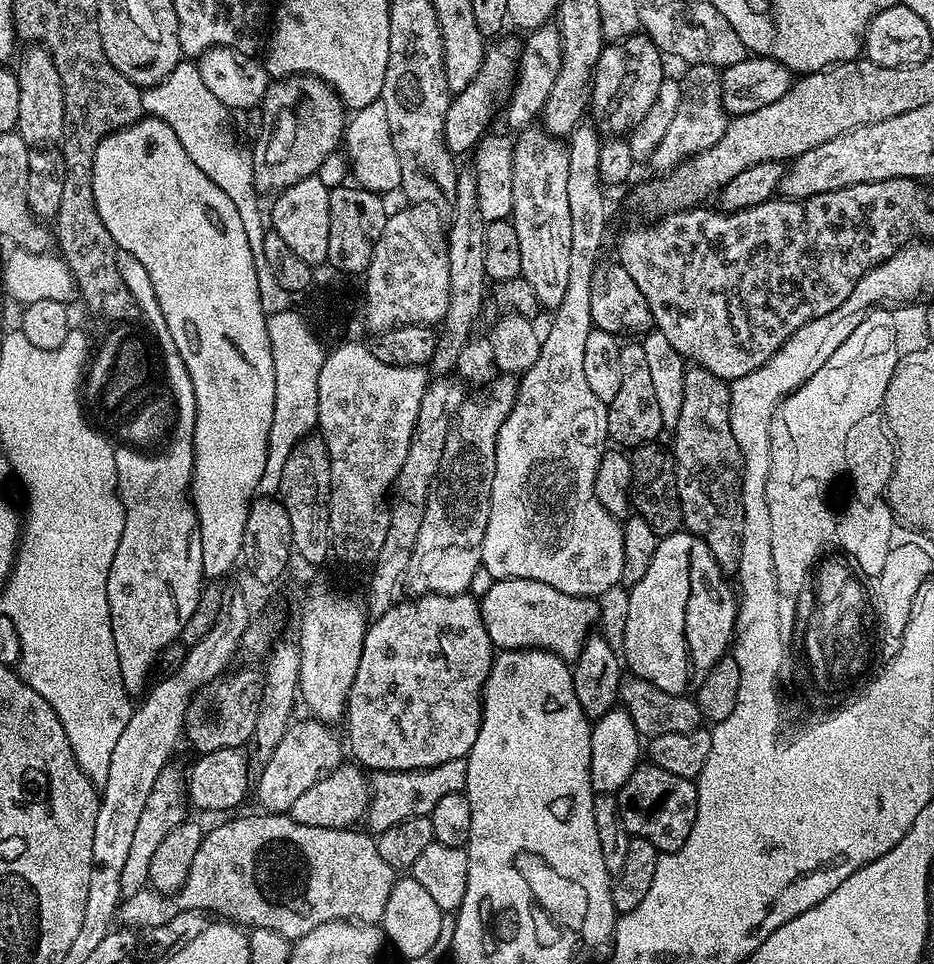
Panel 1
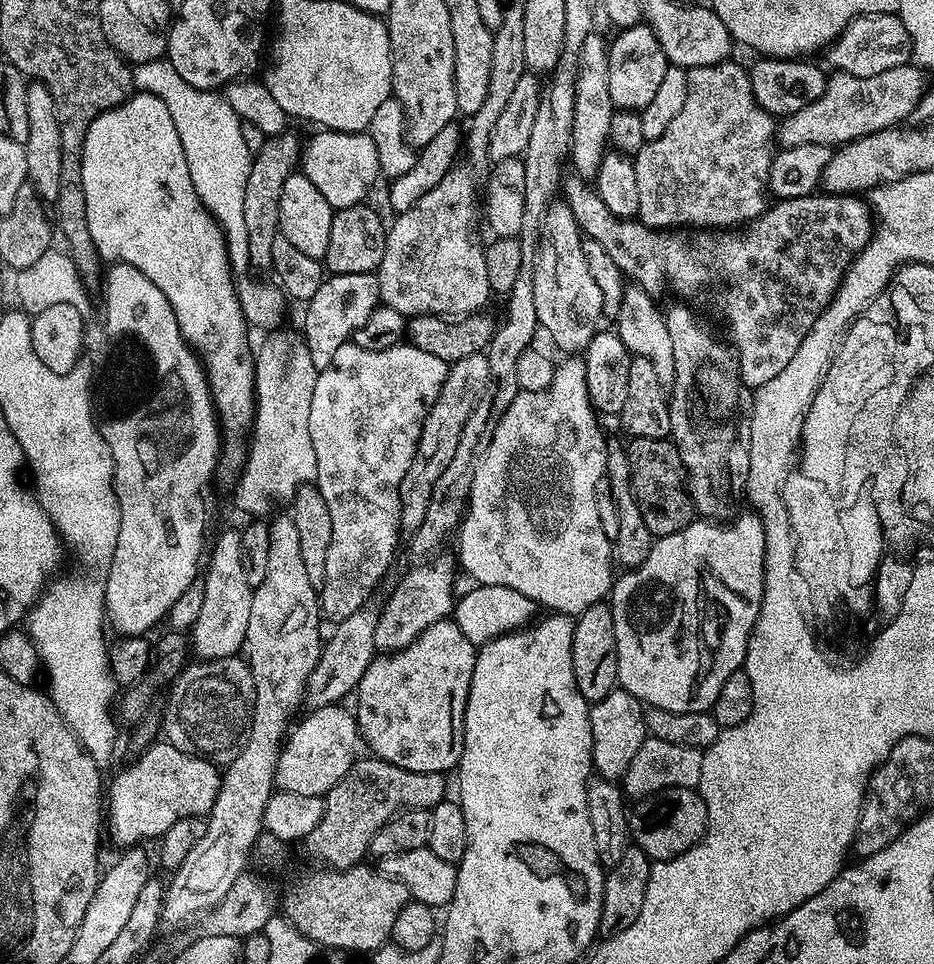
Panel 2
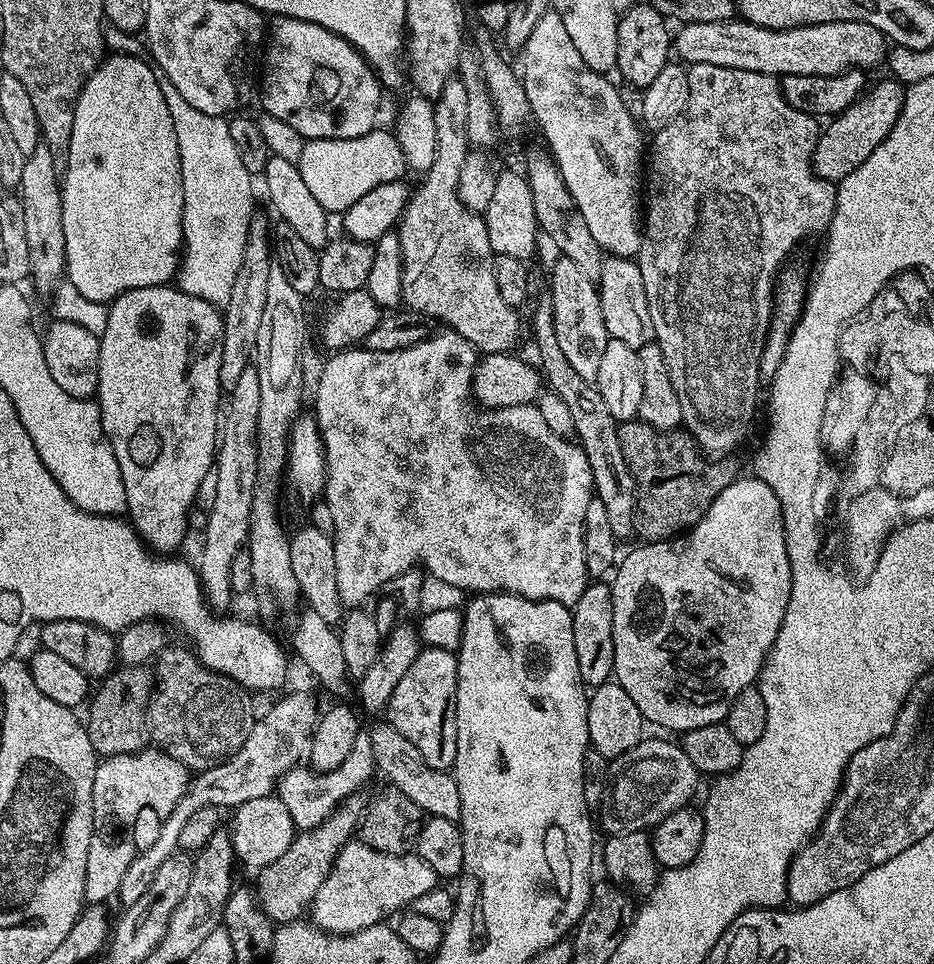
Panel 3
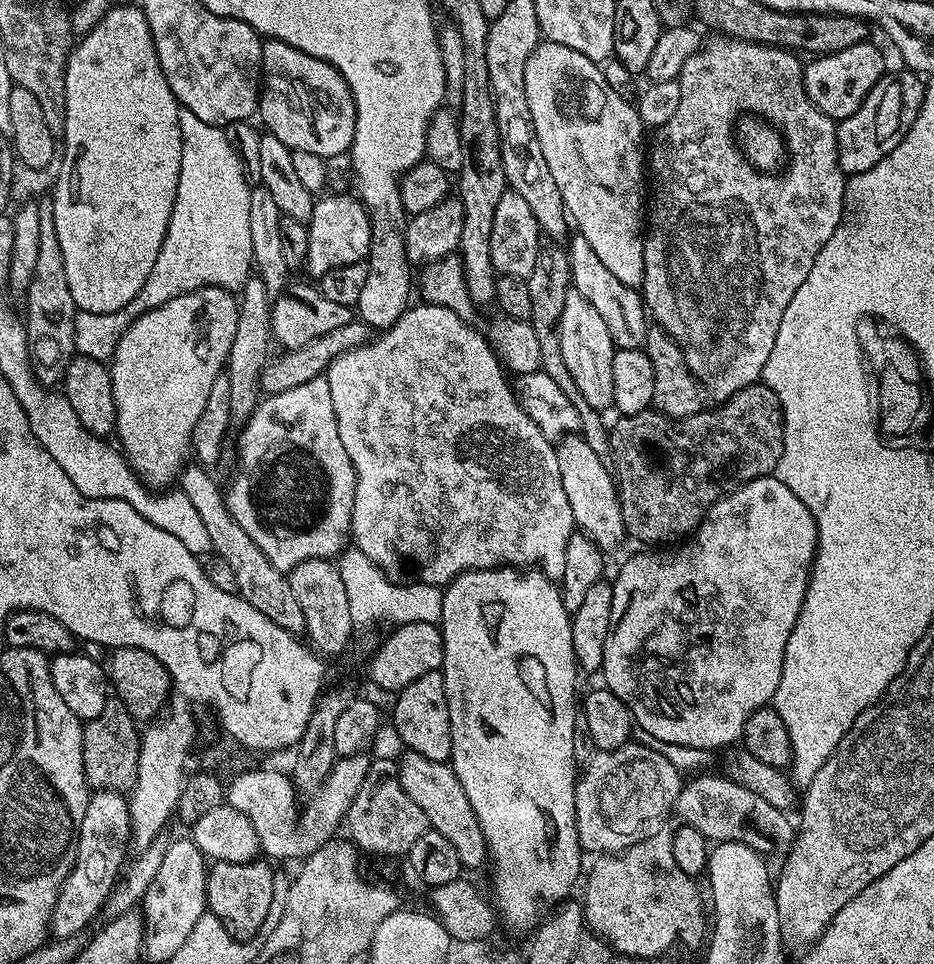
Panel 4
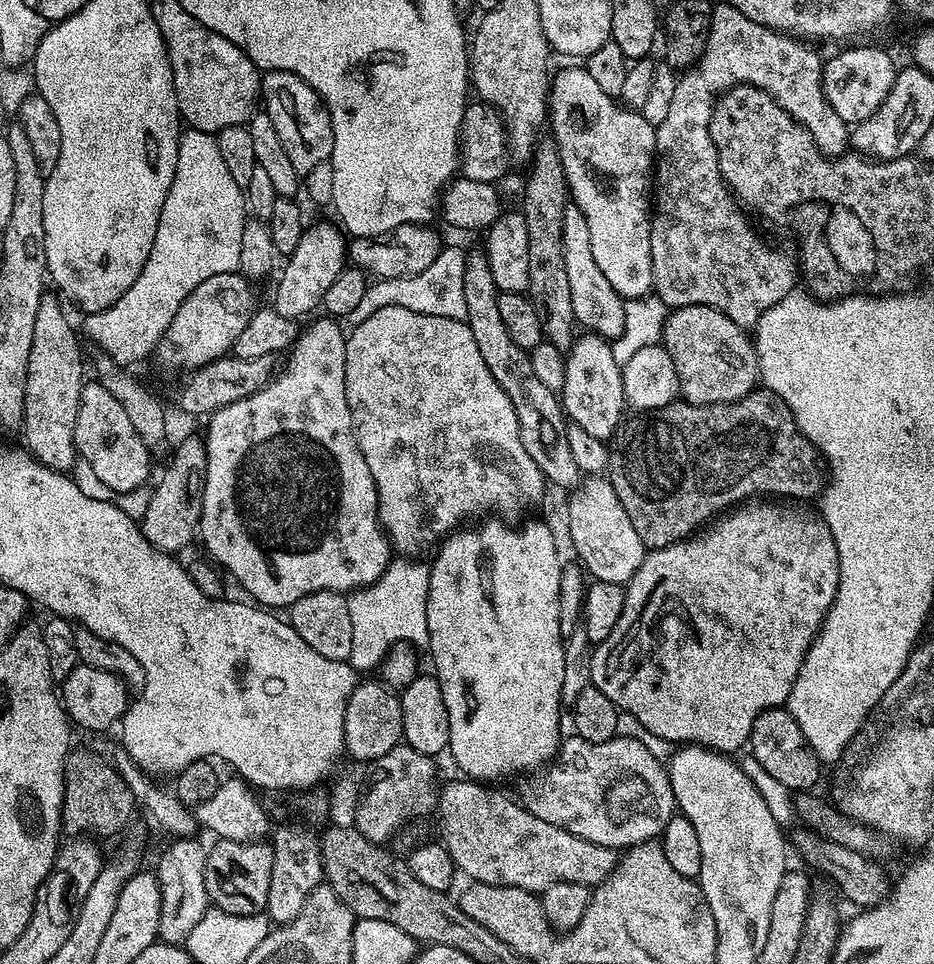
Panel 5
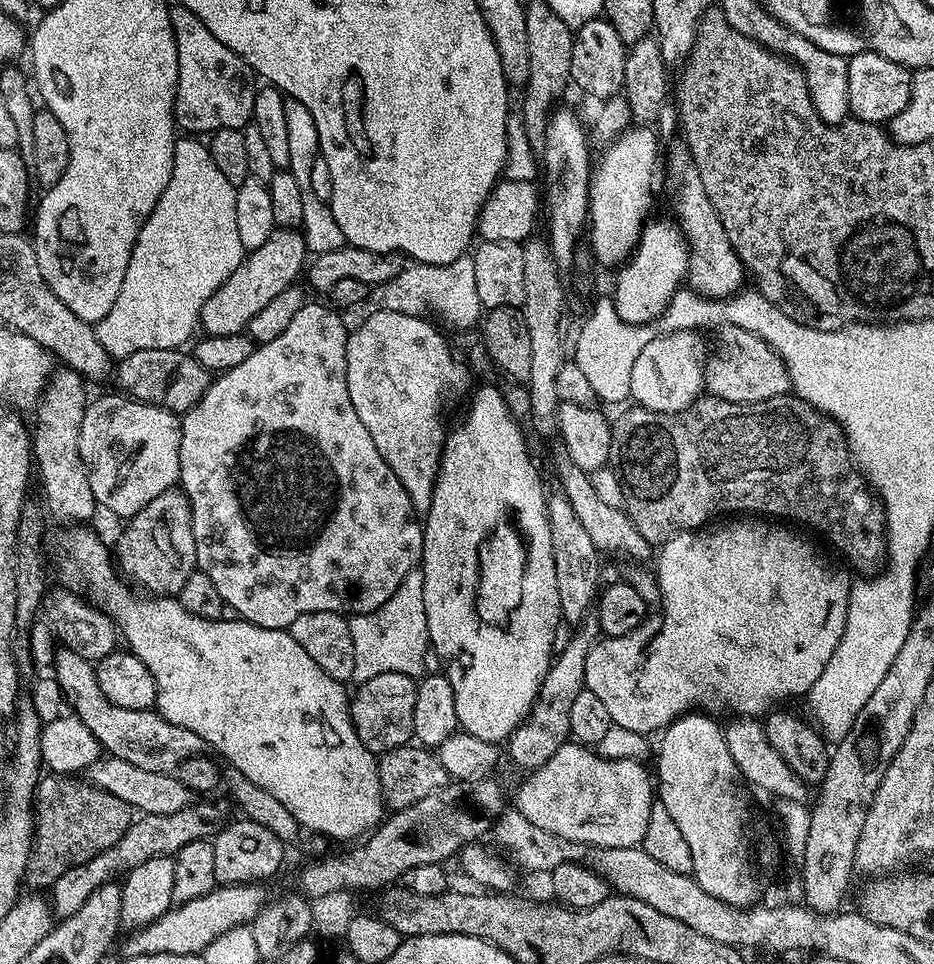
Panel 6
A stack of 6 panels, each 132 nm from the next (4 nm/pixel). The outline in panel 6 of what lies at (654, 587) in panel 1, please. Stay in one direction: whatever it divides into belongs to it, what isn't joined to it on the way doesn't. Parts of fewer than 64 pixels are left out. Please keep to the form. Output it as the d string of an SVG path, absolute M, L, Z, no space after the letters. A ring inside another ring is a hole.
M746 518L742 524L730 524L724 528L707 530L693 530L683 532L670 538L659 549L658 559L655 561L654 575L656 584L660 588L660 621L657 624L645 622L625 636L609 636L595 643L586 658L585 688L589 688L601 700L610 713L613 725L625 727L643 734L659 733L684 715L685 712L699 706L708 710L711 704L721 704L729 708L730 713L737 717L760 718L765 715L779 700L788 700L791 696L803 697L812 691L814 682L822 678L822 670L826 670L826 662L834 654L838 642L844 633L846 618L848 617L848 603L854 583L853 577L848 577L836 564L831 564L814 545L803 540L796 532L780 522L769 522L764 518Z

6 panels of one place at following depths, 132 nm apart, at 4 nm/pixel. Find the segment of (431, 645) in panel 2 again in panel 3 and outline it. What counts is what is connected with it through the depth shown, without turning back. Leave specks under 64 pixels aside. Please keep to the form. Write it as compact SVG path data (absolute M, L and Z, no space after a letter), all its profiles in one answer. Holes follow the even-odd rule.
M425 647L417 656L414 666L406 670L402 682L398 682L386 709L387 723L414 742L418 754L430 766L451 769L456 763L458 750L458 722L456 721L456 679L458 666L456 652L441 648Z

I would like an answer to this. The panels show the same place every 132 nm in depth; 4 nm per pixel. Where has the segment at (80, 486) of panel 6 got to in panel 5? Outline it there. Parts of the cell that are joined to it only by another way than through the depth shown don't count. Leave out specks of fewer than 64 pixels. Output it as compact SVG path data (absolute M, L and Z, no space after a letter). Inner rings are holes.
M44 295L38 306L38 314L34 317L34 342L30 342L30 362L26 366L22 444L35 460L42 461L47 468L67 473L78 456L74 426L86 376L84 356L80 353L81 337L78 332L76 337L76 332L60 305L61 297L56 296Z

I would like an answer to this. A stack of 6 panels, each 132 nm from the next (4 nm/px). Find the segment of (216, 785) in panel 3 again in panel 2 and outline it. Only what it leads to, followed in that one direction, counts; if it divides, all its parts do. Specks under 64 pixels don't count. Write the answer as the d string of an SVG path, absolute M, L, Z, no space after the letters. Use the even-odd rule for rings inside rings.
M365 606L354 610L350 618L339 621L332 632L332 637L323 641L320 649L320 657L314 666L314 670L308 679L308 685L304 688L303 703L309 709L340 704L343 696L351 697L356 691L362 674L370 666L370 662L377 655L374 646L374 630L378 619L377 613Z

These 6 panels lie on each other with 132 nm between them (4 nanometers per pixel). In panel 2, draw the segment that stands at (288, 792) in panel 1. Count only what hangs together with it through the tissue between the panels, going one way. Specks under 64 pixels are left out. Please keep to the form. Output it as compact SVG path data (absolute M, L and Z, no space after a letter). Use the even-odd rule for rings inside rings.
M340 704L313 708L307 714L309 716L297 728L295 725L291 729L290 735L282 744L280 756L276 759L274 784L281 792L323 798L358 759L356 718Z

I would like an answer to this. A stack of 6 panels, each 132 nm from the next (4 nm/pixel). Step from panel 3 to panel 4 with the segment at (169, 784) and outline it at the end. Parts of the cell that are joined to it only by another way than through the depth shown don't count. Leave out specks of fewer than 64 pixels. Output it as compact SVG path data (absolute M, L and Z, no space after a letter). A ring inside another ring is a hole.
M103 789L95 791L89 797L86 814L82 814L76 861L66 882L62 882L60 893L54 902L50 932L55 939L81 935L85 931L83 928L96 915L101 915L130 856L132 823L128 809L129 801L118 792Z

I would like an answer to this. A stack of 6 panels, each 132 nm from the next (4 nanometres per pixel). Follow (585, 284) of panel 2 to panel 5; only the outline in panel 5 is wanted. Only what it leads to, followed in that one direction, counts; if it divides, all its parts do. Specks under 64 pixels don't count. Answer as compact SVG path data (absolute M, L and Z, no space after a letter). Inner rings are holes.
M580 334L573 339L564 361L562 403L567 417L594 438L607 441L620 427L626 409L622 365L615 361L612 344L603 336Z

